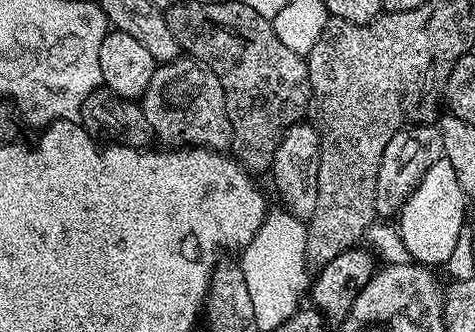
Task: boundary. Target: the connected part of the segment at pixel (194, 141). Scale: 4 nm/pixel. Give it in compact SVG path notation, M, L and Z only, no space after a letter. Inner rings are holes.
M189 56L155 65L152 81L142 93L140 105L148 116L150 133L166 148L202 146L205 150L229 151L232 146L232 124L228 120L224 88L207 66Z

